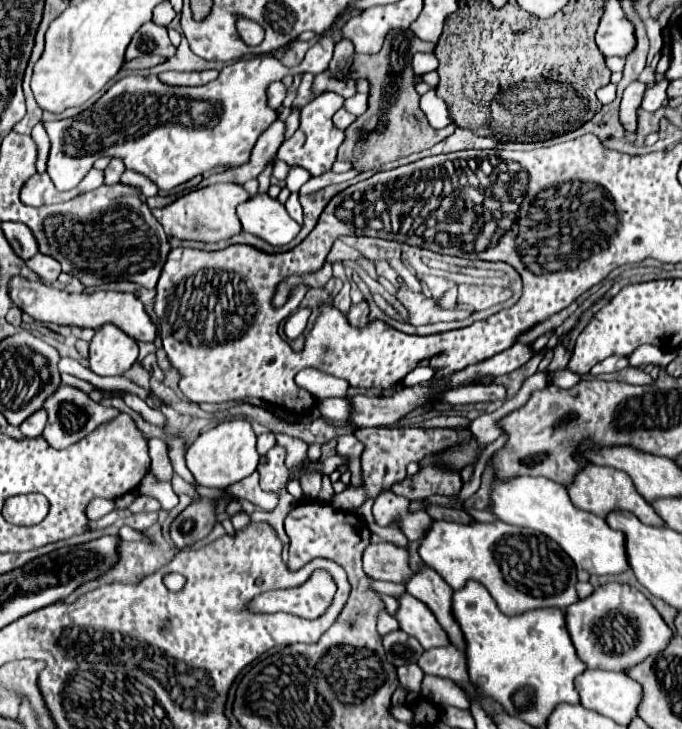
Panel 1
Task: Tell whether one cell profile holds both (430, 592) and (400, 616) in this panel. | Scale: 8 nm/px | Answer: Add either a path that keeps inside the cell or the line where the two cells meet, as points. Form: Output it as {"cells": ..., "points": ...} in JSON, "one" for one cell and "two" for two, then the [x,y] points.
{"cells":"two","points":[[407,592],[430,608],[442,629],[448,634],[450,644]]}

